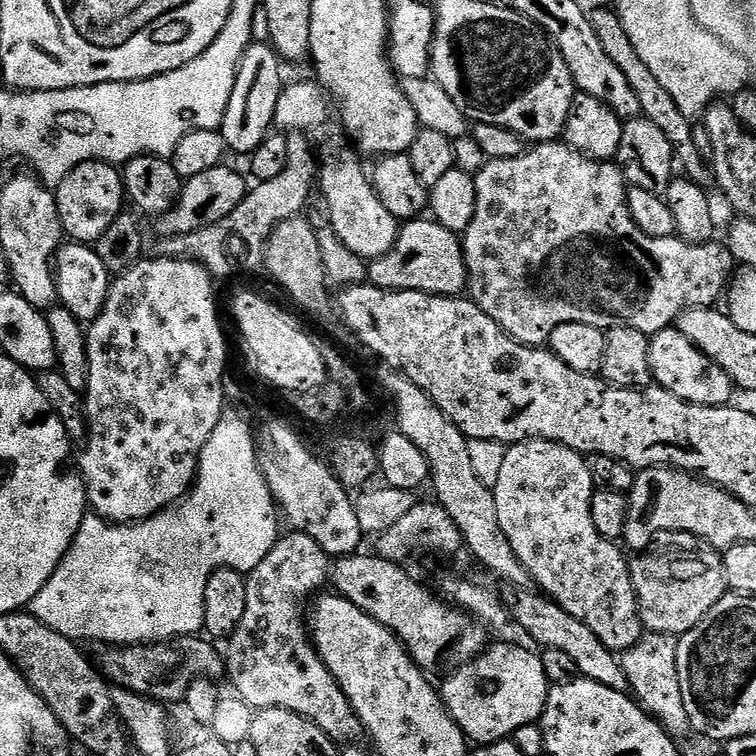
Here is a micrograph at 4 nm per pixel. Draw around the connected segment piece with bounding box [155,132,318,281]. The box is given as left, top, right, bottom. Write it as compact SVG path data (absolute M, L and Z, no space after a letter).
M289 132L287 138L286 166L282 174L249 187L238 204L238 210L234 210L234 214L226 214L222 222L202 226L202 230L194 230L190 234L157 239L155 255L165 260L192 260L201 264L217 281L261 267L274 229L305 211L303 208L307 206L312 192L314 196L318 184L318 152L316 156L309 137L303 132Z

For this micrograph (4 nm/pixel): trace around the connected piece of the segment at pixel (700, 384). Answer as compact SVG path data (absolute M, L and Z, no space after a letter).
M679 327L663 328L661 332L651 333L648 345L650 346L652 379L659 387L674 394L674 398L680 398L687 404L697 404L707 408L723 408L731 401L728 399L731 398L732 392L734 393L734 385L730 374L726 374L726 370L722 370L722 366L718 366L715 360L702 354L702 350L698 350L698 346L694 346L694 342L690 342L690 338L686 338L686 334L682 334Z

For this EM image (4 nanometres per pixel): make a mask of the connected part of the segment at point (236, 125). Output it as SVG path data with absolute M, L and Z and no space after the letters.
M254 42L249 45L240 61L232 97L223 116L220 131L223 134L225 147L232 153L250 156L265 139L276 119L278 98L284 89L282 82L282 62L275 49L267 43Z

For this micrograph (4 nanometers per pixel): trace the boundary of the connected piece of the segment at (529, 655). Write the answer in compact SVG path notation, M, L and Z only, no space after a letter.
M494 644L481 652L478 659L455 669L442 687L442 699L448 713L469 741L477 745L507 740L515 737L519 728L535 725L544 712L550 687L535 651L527 652L516 644Z

